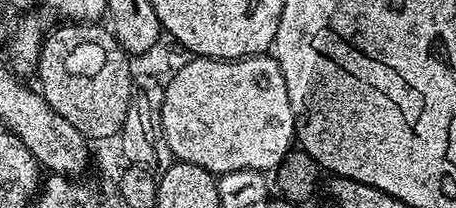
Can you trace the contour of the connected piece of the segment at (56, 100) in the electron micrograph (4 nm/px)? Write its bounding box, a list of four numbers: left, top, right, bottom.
[35,25,134,140]

